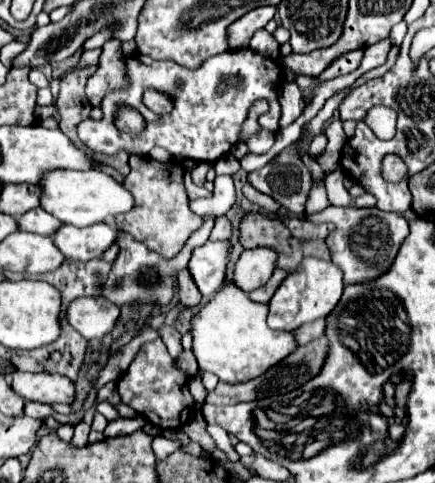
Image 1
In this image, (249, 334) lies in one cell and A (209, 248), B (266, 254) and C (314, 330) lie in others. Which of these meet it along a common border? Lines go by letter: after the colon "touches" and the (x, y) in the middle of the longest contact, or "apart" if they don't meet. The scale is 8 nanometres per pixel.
A: touches (215, 293)
B: touches (240, 289)
C: touches (295, 339)

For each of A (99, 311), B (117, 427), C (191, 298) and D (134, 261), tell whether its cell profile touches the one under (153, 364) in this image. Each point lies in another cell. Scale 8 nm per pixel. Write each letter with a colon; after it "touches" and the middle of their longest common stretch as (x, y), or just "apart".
A: apart
B: touches (143, 416)
C: apart
D: apart

